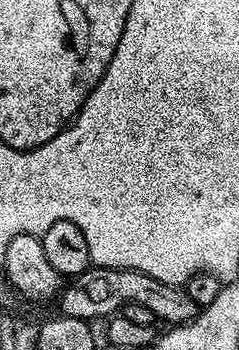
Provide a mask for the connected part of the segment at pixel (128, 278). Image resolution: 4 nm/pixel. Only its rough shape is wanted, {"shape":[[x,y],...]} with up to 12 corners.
{"shape":[[90,267],[60,312],[96,322],[128,303],[166,326],[197,316],[184,288],[130,269]]}

